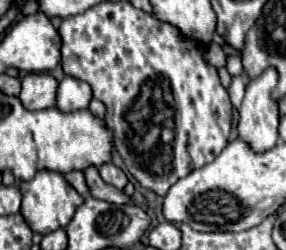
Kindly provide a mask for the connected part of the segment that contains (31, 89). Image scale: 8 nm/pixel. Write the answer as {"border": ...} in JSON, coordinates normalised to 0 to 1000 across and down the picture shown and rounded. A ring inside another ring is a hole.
{"border":[[[101,292],[73,316],[80,356],[66,372],[87,436],[171,436],[199,420],[206,324],[171,292]]]}

